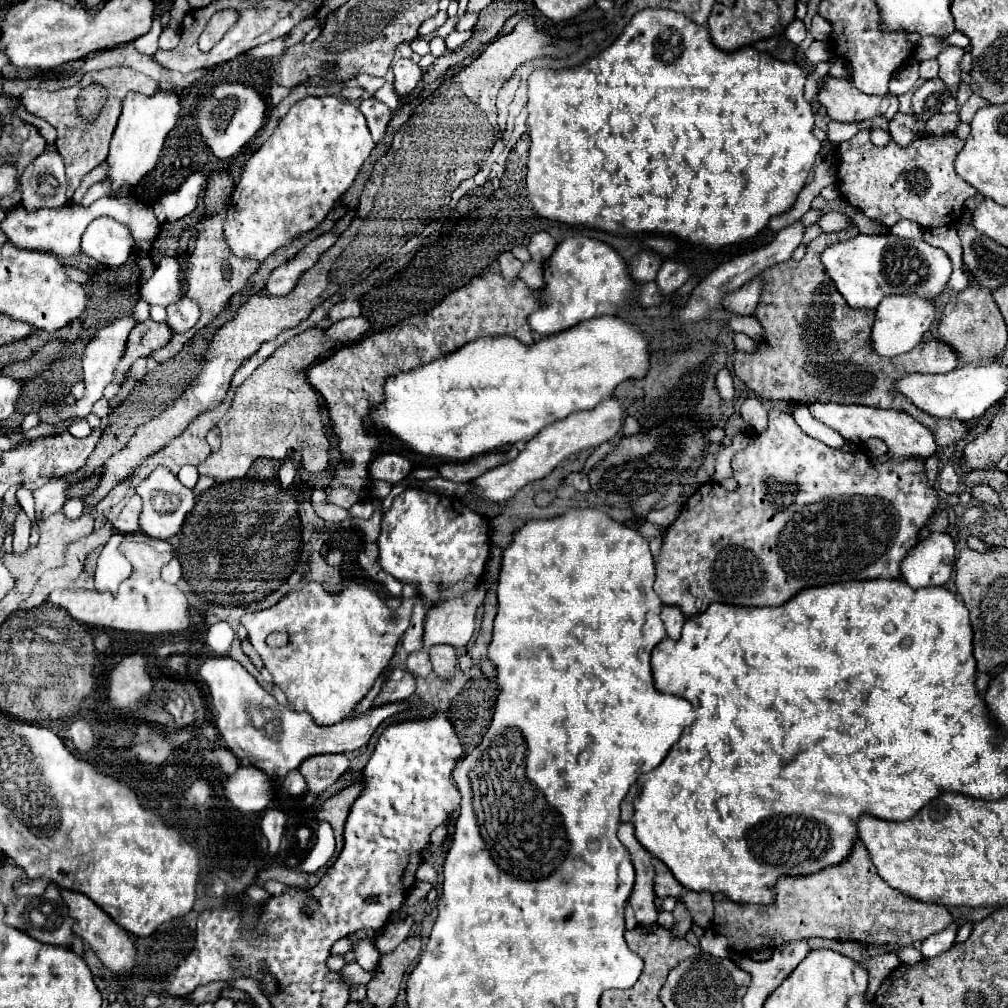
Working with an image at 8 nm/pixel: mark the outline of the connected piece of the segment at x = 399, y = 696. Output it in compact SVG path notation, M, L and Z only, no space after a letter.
M394 668L390 672L390 676L386 678L378 698L374 700L374 706L406 700L406 698L410 698L414 694L414 690L416 690L416 678L408 670Z

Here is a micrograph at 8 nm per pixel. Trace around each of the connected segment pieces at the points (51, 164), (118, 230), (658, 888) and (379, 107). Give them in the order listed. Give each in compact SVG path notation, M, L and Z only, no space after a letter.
M46 144L44 152L28 164L20 176L24 208L58 208L66 200L64 160L54 144Z
M96 218L82 234L82 252L106 266L120 266L128 260L134 246L130 230L112 220Z
M652 858L652 864L654 864L654 870L656 870L656 876L654 876L654 894L656 894L658 898L666 898L666 896L678 898L684 888L676 882L676 878L674 878L672 872L666 868L666 864L662 864L662 862L656 860L656 858Z
M374 96L364 98L360 102L360 110L364 112L364 116L368 120L368 128L372 132L374 142L380 142L384 138L384 134L386 134L386 126L388 126L388 122L392 118L392 112L388 110L386 104L382 104L380 100L376 100Z

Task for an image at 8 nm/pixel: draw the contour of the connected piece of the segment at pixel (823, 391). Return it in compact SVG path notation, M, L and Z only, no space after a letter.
M850 226L846 232L820 234L808 244L808 252L800 262L786 260L758 274L758 278L764 282L764 288L754 318L764 328L764 340L754 352L734 352L734 374L746 384L748 390L766 400L784 400L796 406L836 402L900 410L932 430L938 446L948 446L966 438L968 430L960 420L934 420L932 416L918 412L908 400L902 400L902 396L894 396L894 392L890 392L890 384L894 384L898 376L910 372L954 370L960 366L958 354L948 344L932 340L926 344L922 342L896 358L878 356L868 344L875 310L850 308L846 300L842 300L840 292L836 292L834 282L828 278L820 260L822 252L834 242L850 240L856 234L856 226Z

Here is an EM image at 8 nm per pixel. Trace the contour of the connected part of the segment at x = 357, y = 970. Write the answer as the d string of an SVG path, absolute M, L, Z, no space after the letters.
M350 962L350 964L346 964L346 966L342 968L342 974L344 974L344 978L346 978L348 982L352 982L352 984L366 984L366 982L370 982L370 980L376 976L376 970L374 970L374 972L366 972L366 970L362 970L362 968L358 966L358 962Z

